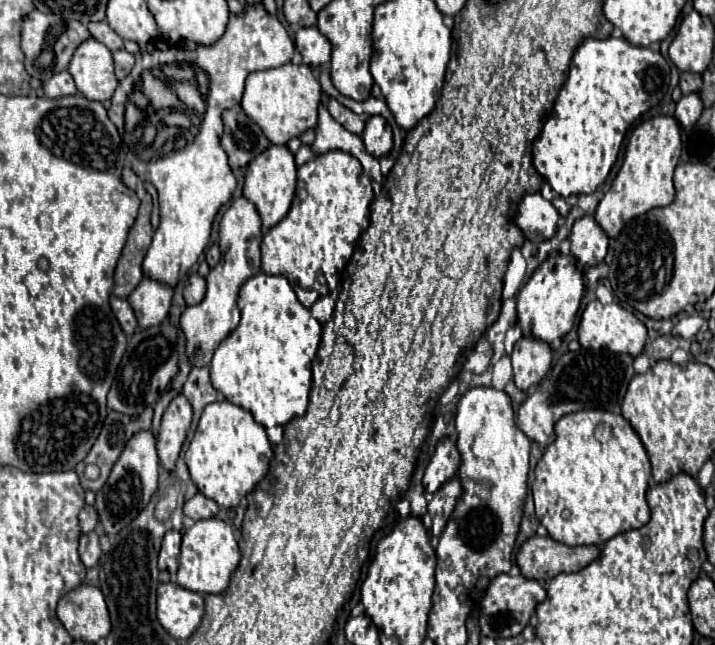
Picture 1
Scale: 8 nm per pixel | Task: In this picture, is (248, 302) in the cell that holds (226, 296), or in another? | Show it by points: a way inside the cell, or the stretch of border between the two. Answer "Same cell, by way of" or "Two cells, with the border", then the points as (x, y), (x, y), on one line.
Two cells, with the border (216, 350), (221, 341), (224, 341), (229, 336), (229, 333), (234, 331), (240, 323), (238, 298), (243, 283), (253, 277), (253, 275), (262, 272)

